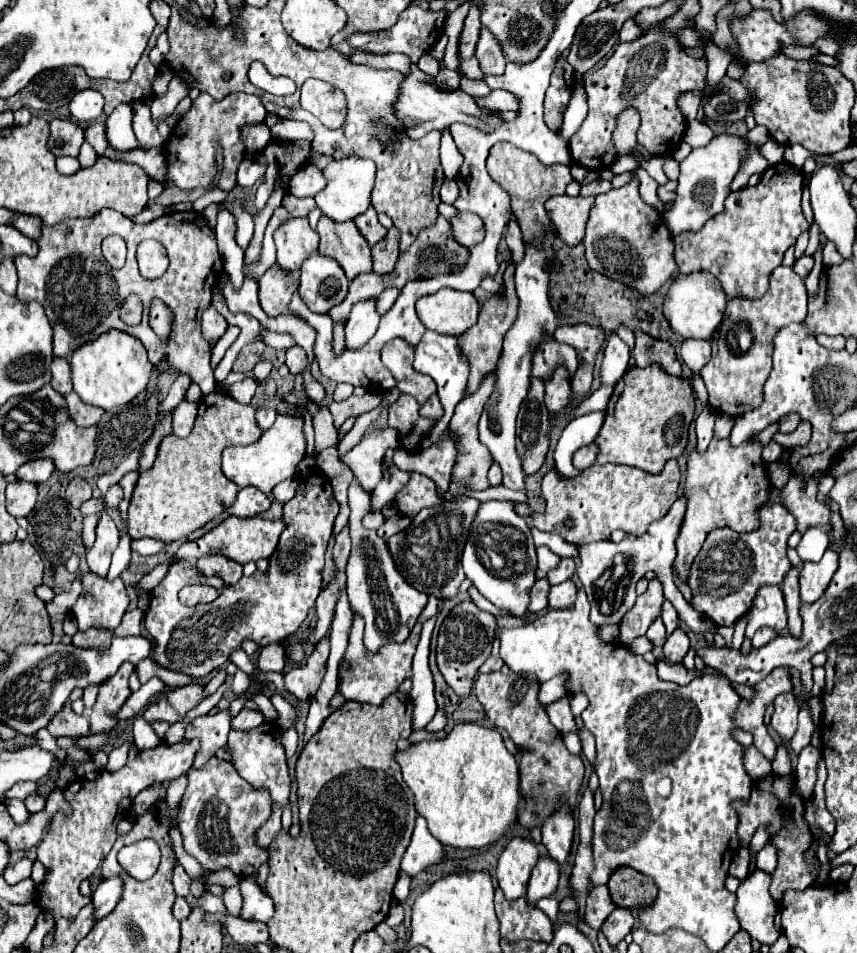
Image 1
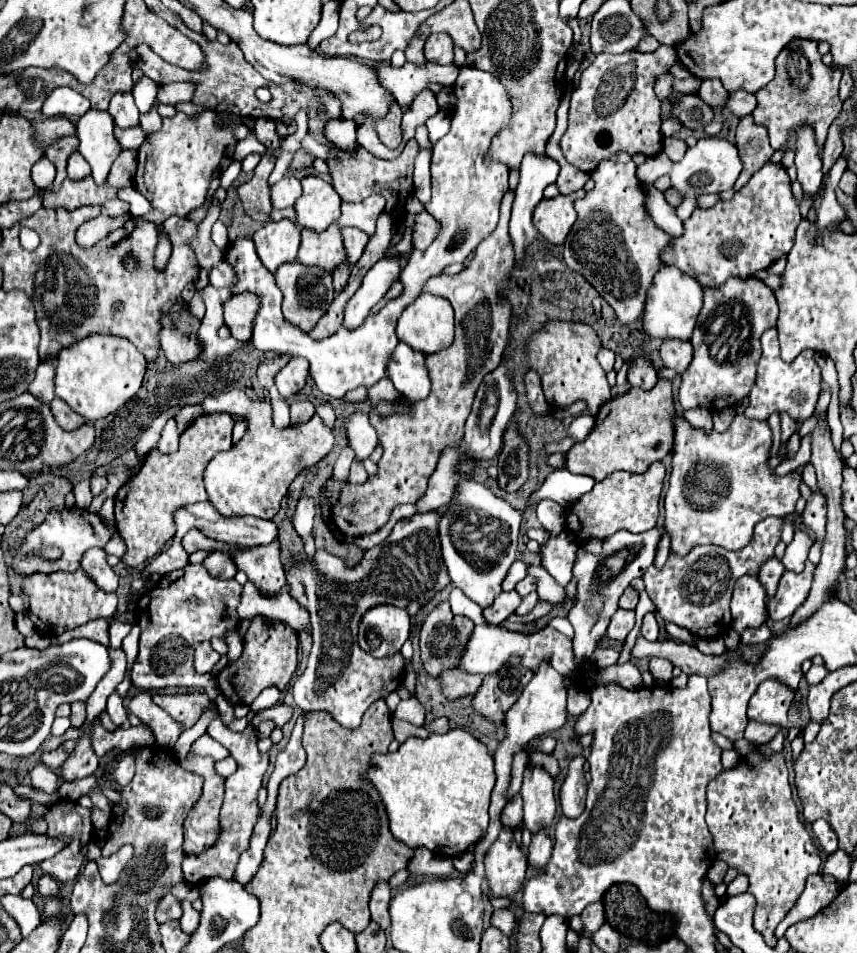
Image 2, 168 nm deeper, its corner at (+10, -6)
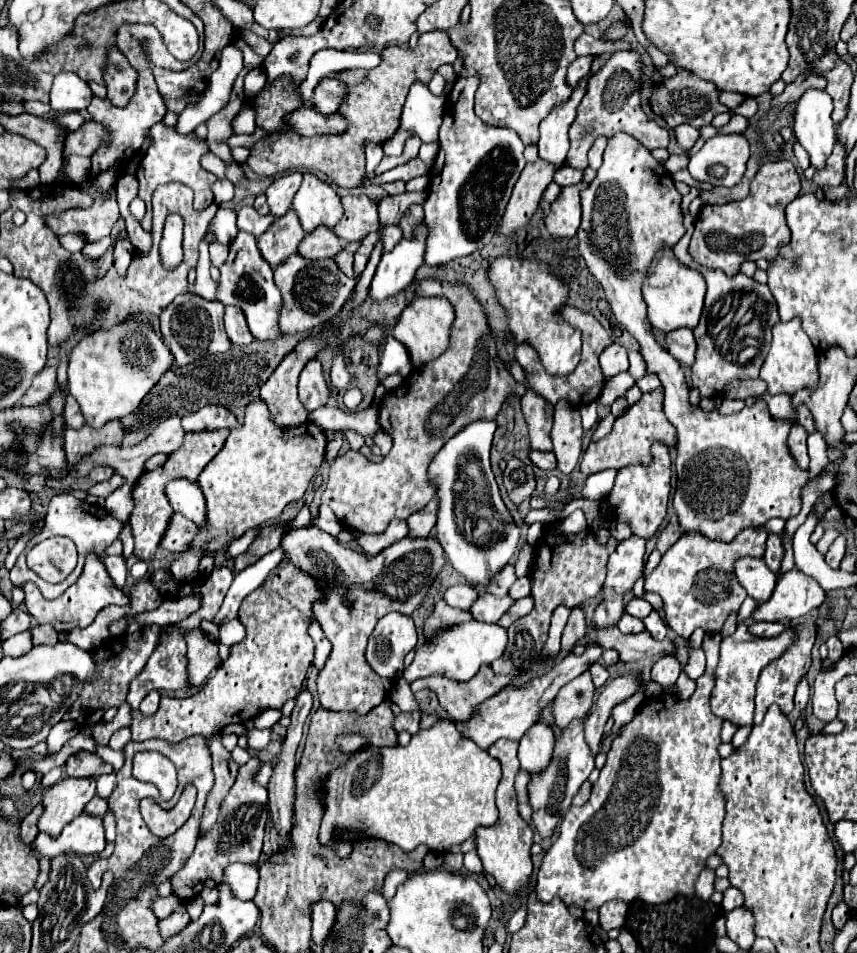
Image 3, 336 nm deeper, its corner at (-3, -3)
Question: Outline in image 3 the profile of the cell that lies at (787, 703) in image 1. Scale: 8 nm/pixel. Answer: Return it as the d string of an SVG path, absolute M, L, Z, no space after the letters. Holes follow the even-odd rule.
M802 618L798 624L794 624L796 630L800 630L800 638L796 638L796 642L792 642L792 646L776 660L776 662L770 662L768 668L764 668L760 672L760 678L758 678L758 684L756 684L756 712L754 712L754 724L760 724L766 710L772 706L772 704L778 704L780 710L784 714L790 714L792 708L794 708L794 692L796 692L796 684L800 682L800 678L808 672L810 668L810 650L814 646L814 640L816 640L816 622L814 620L808 620L808 618Z

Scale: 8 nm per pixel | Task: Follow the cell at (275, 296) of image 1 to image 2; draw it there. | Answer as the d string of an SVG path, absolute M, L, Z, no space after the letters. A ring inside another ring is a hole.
M251 293L233 295L225 303L225 325L229 325L231 335L235 339L251 339L251 325L255 321L255 313L259 311L259 299L251 297Z

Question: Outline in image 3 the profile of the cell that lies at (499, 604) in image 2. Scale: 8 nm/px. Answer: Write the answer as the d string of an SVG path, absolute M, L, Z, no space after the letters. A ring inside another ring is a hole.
M482 594L474 600L474 604L470 606L470 614L474 620L478 622L498 622L500 616L512 606L512 598L504 596L504 598L494 598L492 594Z

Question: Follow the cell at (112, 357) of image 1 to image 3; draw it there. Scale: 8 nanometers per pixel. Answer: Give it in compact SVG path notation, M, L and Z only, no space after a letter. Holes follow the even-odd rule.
M140 314L112 330L94 330L70 352L68 388L82 408L92 428L102 428L110 420L120 420L134 412L142 398L174 364L170 348L156 334L152 322Z

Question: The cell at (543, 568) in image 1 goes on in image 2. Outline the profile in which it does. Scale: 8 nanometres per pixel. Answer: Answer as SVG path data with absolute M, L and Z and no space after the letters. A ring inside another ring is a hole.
M515 561L515 563L511 565L505 581L503 581L503 591L513 591L515 585L517 585L521 579L527 577L527 571L529 571L529 563L525 563L525 561Z

